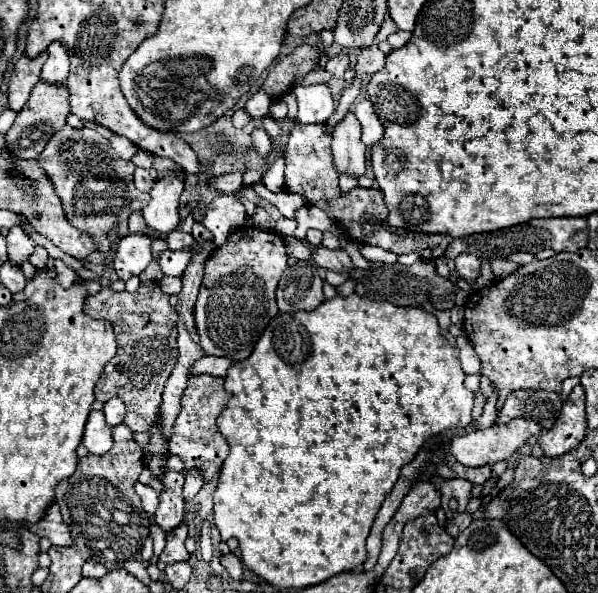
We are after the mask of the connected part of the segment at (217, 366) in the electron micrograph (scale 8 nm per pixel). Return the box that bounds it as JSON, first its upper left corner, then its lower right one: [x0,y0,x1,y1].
[192,355,232,377]

